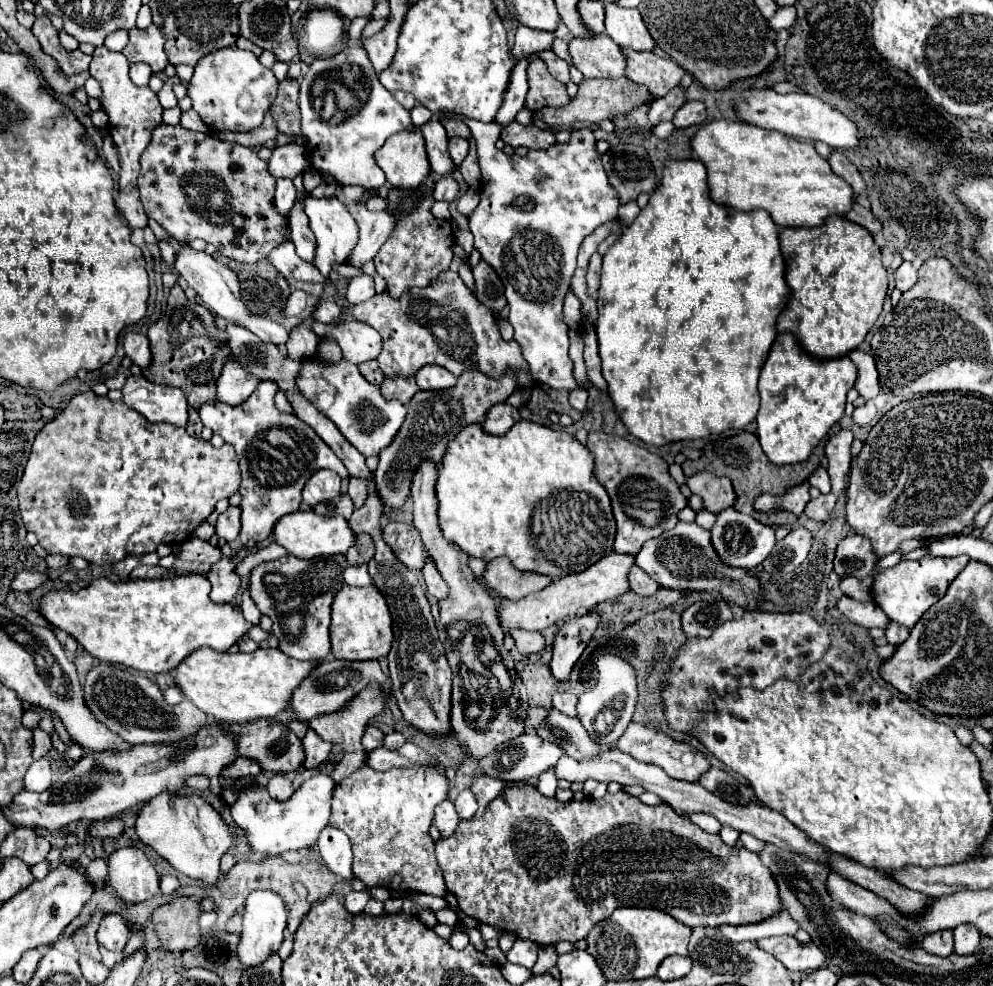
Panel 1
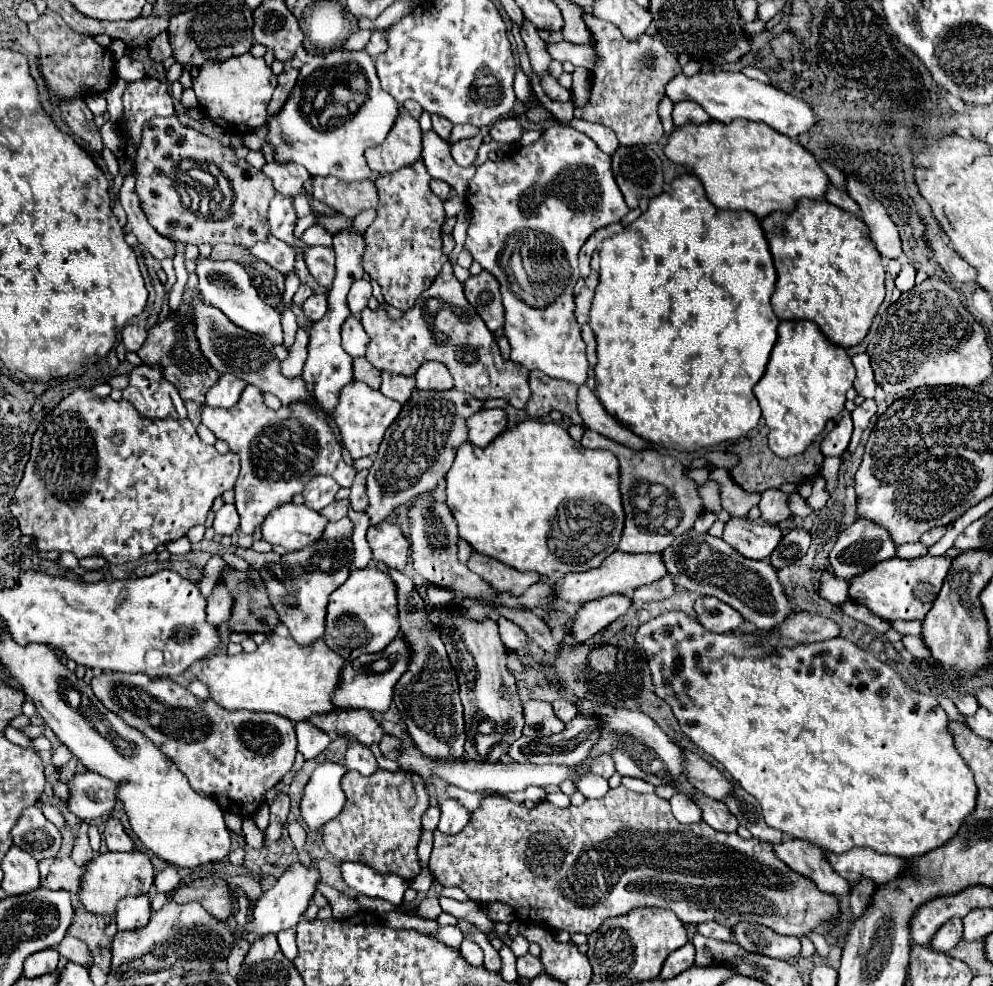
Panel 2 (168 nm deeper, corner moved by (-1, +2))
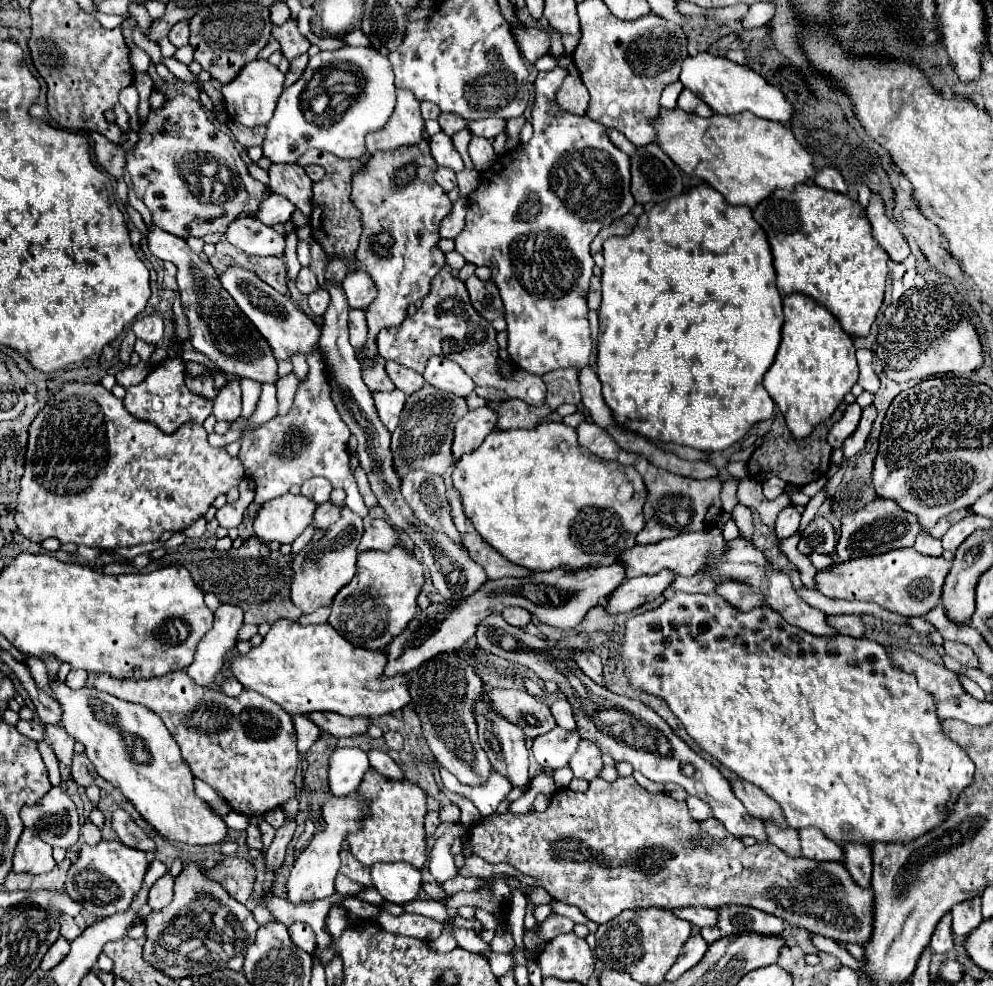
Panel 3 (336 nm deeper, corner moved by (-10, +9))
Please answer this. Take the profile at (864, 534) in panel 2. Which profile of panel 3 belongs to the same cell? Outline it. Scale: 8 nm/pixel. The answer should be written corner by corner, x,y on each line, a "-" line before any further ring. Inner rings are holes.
874,499
860,511
842,519
842,535
836,545
836,555
840,561
850,561
850,559
868,557
868,555
880,555
900,547
912,547
918,533
920,533
920,527
914,515
900,509
894,501

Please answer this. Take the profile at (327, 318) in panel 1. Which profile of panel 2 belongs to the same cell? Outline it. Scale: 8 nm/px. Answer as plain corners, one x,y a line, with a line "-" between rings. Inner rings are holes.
313,294
311,298
307,298
307,302
303,304
303,314
311,320
317,322
325,316
327,312
327,296
325,294

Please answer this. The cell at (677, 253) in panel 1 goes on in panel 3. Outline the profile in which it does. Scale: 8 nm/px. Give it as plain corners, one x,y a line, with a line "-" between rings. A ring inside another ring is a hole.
702,183
702,185
696,185
688,191
684,191
682,195
666,201
666,203
656,203
650,211
642,213
634,231
626,237
610,237
606,243
604,243
604,267
602,267
602,305
600,305
600,333
598,333
598,379
602,381
602,393
604,393
604,401
606,405
612,409
612,415
616,419
618,425
624,425
628,427
630,431
636,431
640,433
642,437
648,437
648,439
660,439
660,441
670,441
670,443
678,443
678,445
688,445
688,447
694,447
694,449
700,449
700,451
722,451
722,449
728,449
732,443
740,441
752,425
760,423
760,421
766,421
772,417
774,413
774,401
770,399
770,395
766,393
766,389
762,387
762,379
764,379
764,373
770,369
770,365
774,363
774,357
776,357
776,351
778,351
778,345
780,345
780,329
782,329
782,323
784,323
784,311
782,311
782,297
780,297
780,291
776,289
776,275
774,275
774,265
772,265
772,255
770,255
770,245
766,243
766,233
762,231
762,227
758,227
756,219
752,217
752,209
746,207
746,205
740,205
740,207
734,207
730,203
726,203
726,199
722,199
722,195
718,191
714,191
714,187

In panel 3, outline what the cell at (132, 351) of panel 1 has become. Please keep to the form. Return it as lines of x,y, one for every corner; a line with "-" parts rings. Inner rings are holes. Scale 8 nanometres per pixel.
148,315
148,317
140,317
138,321
134,321
132,331
136,333
138,339
146,341
146,343
158,343
162,339
164,333
164,323
160,315

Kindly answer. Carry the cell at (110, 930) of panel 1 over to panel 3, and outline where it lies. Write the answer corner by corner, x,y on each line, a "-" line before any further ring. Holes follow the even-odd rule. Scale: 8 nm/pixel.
166,873
164,877
160,877
160,879
150,887
150,897
146,899
146,905
148,905
152,911
164,909
164,907
172,901
172,885
174,885
174,879
170,877
170,873

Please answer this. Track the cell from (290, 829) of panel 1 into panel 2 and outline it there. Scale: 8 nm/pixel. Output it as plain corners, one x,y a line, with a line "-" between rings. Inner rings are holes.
323,762
315,768
301,800
301,814
309,830
321,828
341,812
345,804
341,778
345,772
345,766
335,762

